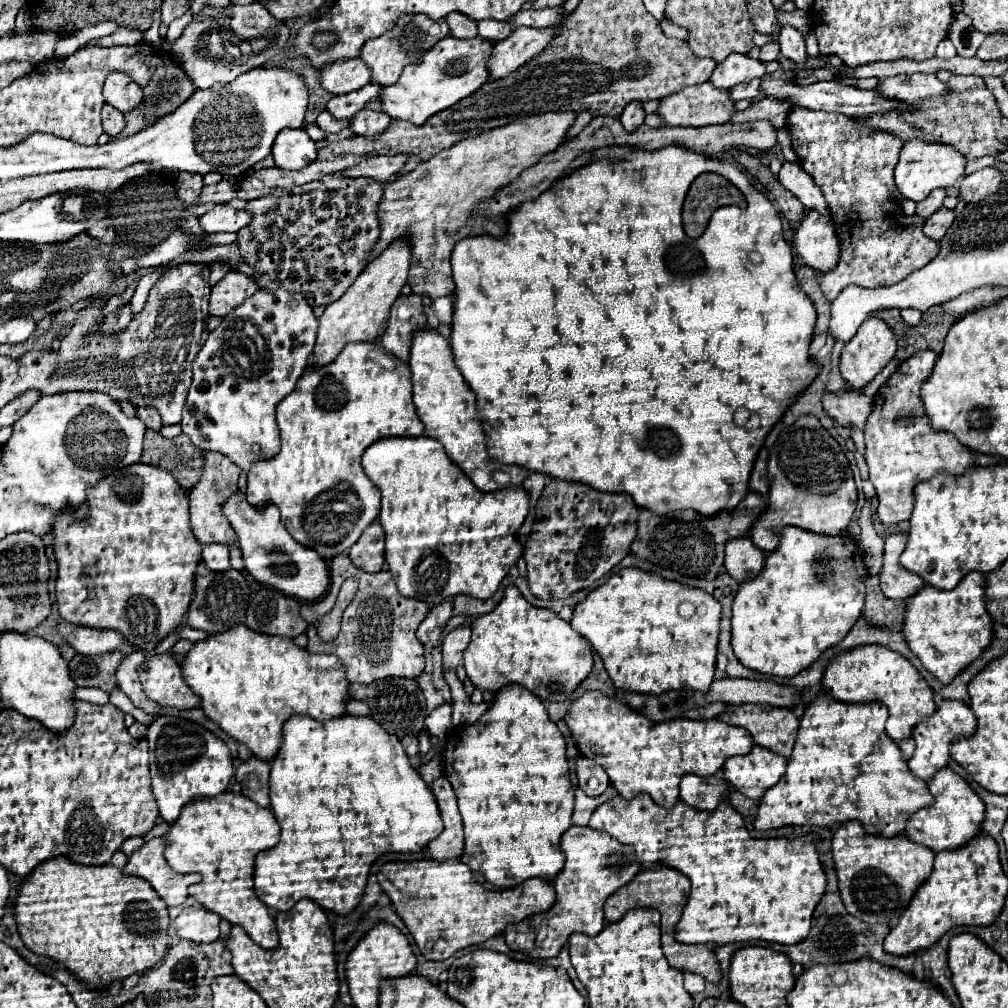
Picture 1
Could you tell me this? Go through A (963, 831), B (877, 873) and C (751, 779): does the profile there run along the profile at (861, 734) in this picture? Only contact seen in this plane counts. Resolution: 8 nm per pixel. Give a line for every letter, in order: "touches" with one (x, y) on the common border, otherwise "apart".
A: touches (921, 807)
B: touches (865, 829)
C: touches (777, 781)

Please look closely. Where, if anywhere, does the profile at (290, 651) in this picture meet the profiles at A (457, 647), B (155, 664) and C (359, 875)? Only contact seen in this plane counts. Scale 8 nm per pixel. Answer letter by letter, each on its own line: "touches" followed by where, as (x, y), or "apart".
A: apart
B: touches (188, 684)
C: touches (303, 714)

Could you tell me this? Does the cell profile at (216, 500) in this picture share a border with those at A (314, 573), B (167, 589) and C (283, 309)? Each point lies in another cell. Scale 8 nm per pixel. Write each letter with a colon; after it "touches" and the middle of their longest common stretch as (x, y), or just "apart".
A: touches (227, 519)
B: touches (189, 520)
C: touches (225, 456)

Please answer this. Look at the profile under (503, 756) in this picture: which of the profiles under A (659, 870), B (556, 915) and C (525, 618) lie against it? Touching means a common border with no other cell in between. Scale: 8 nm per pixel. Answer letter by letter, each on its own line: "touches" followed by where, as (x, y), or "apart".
A: apart
B: touches (561, 852)
C: touches (525, 688)

